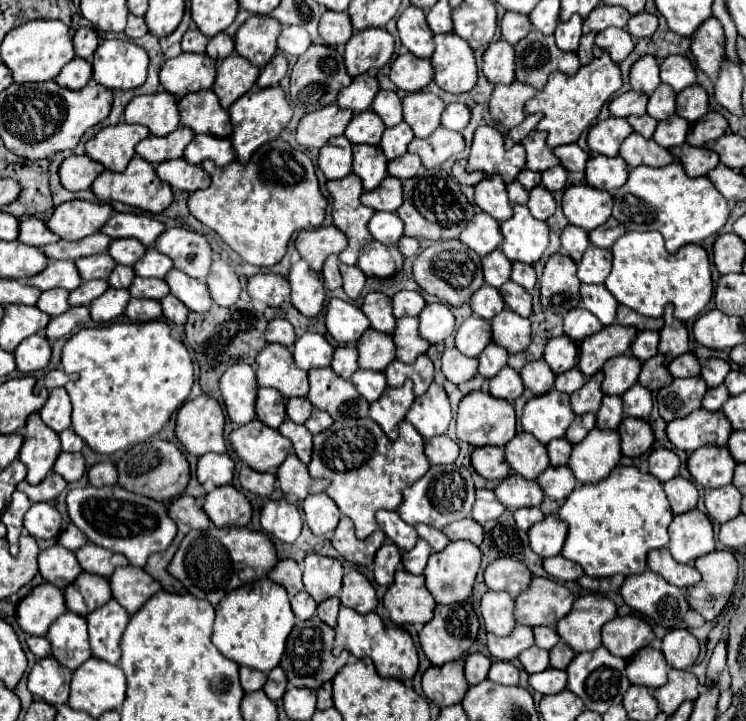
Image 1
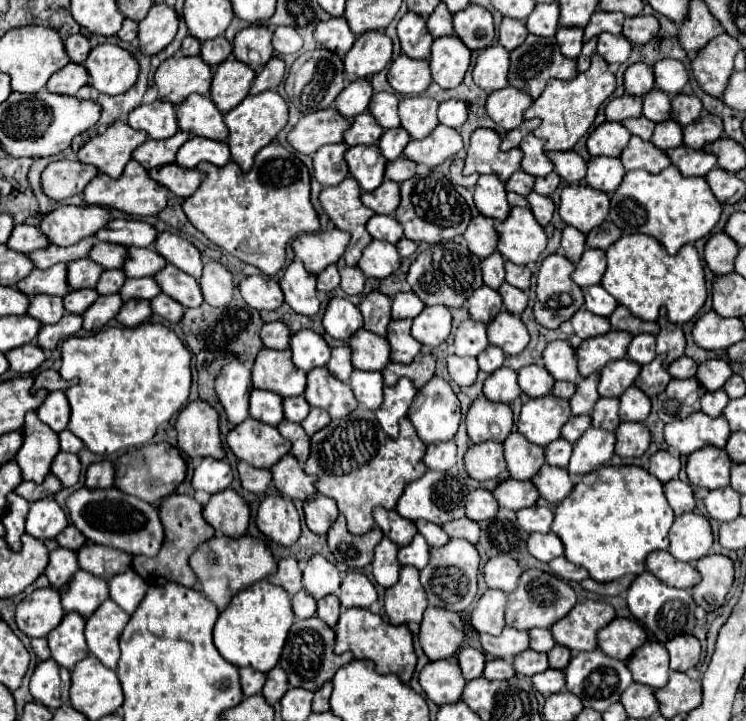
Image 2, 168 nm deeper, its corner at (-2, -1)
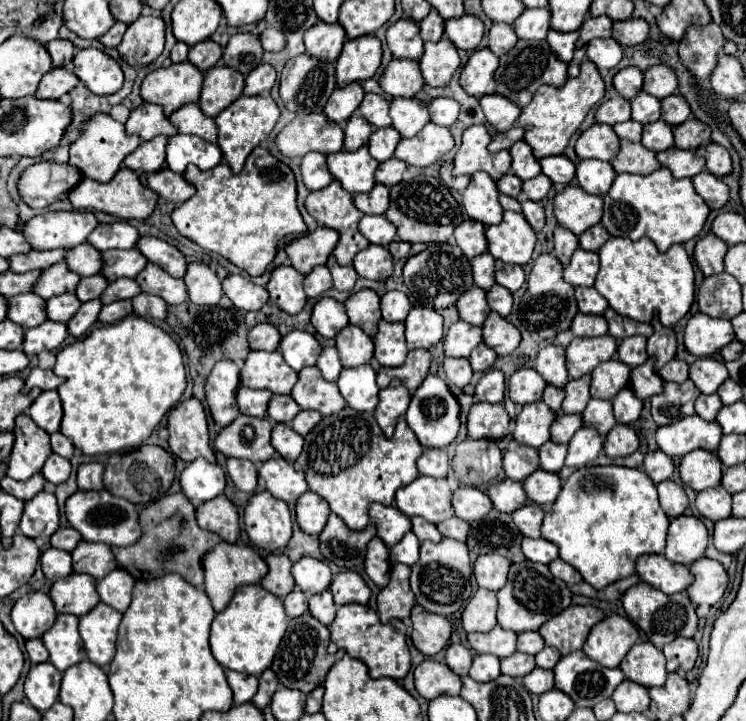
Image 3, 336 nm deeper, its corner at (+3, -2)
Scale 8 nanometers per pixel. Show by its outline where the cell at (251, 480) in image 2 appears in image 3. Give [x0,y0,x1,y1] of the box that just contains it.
[228,459,258,493]

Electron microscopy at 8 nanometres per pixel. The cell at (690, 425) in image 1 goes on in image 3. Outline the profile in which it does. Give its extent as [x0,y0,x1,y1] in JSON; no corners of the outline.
[656,415,722,457]

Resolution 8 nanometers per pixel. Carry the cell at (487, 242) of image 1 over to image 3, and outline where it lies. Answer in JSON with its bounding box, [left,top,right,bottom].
[454,221,488,257]

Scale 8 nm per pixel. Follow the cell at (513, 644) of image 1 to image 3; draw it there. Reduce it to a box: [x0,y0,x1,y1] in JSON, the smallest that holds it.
[468,625,518,657]

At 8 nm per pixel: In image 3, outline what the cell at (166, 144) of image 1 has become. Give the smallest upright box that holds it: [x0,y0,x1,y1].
[122,137,168,173]

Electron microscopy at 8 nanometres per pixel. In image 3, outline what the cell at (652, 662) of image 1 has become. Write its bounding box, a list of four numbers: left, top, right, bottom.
[620,641,666,687]

